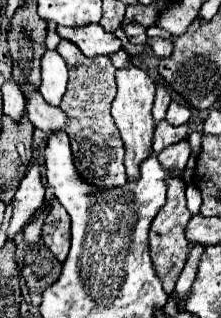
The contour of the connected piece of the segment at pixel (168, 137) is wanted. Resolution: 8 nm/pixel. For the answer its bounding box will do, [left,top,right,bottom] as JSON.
[153,121,189,153]

